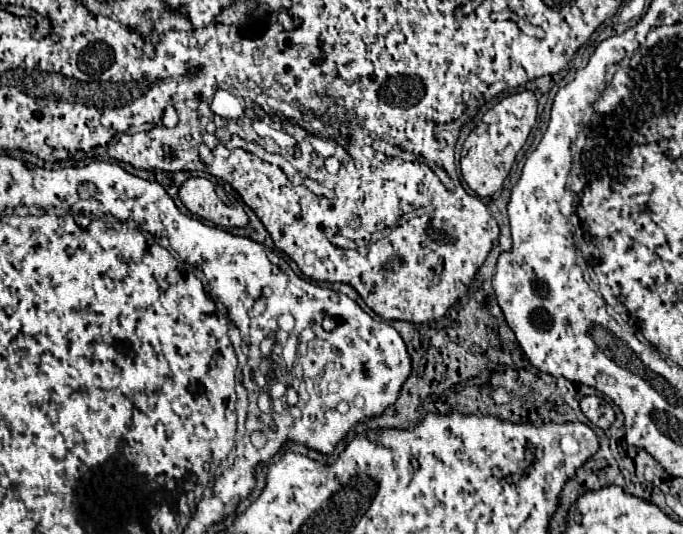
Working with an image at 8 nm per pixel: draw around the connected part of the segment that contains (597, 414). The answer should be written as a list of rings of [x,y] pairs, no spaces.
[[[585,396],[581,400],[581,412],[599,428],[609,428],[615,422],[615,410],[609,400],[599,396]]]

